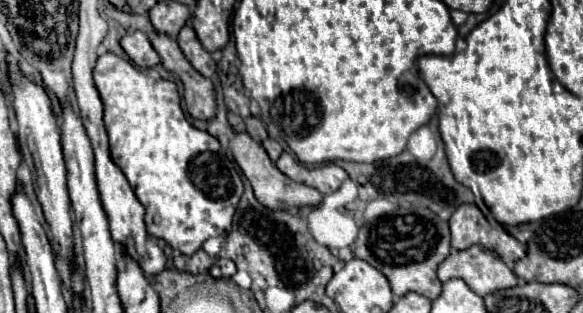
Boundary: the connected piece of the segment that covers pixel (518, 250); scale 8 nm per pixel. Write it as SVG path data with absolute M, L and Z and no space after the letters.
M462 204L450 218L452 246L466 250L474 244L498 254L508 266L526 256L526 247L499 225L494 227L476 204Z

